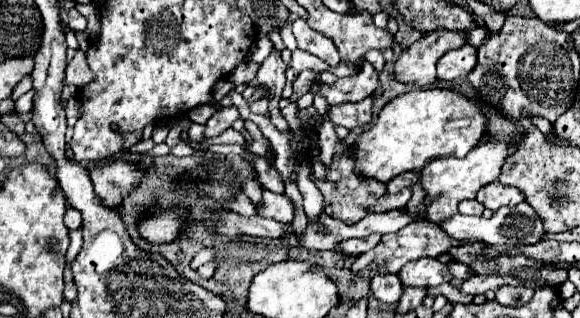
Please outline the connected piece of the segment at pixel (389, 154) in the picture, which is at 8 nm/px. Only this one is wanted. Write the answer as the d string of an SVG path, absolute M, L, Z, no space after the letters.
M438 88L406 92L406 94L390 100L380 110L378 120L356 138L356 142L354 142L354 154L356 154L354 172L356 172L356 176L374 178L382 184L388 184L394 176L398 176L402 172L422 170L434 158L446 158L446 156L464 158L480 142L480 138L484 136L484 128L486 128L486 120L480 114L480 110L474 106L474 102L470 102L466 96L462 96L458 92L438 90Z

